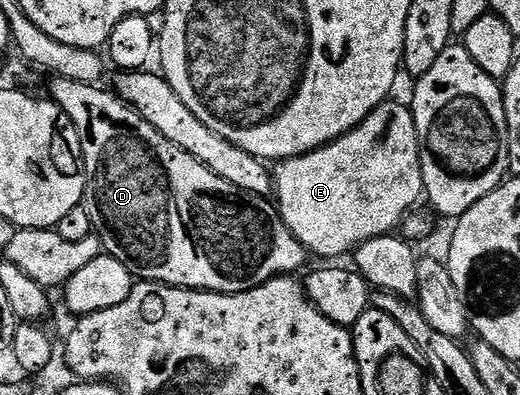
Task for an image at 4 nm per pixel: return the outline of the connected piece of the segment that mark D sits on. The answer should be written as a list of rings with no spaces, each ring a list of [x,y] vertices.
[[[58,76],[56,78],[50,79],[49,84],[49,92],[48,95],[51,99],[56,102],[56,104],[61,107],[67,114],[67,118],[71,118],[71,122],[75,126],[75,130],[79,134],[79,142],[81,143],[81,158],[85,162],[85,199],[83,201],[83,206],[86,210],[89,211],[89,217],[91,218],[91,222],[93,223],[93,230],[96,236],[101,240],[102,249],[108,255],[113,256],[119,262],[123,262],[123,266],[127,266],[127,270],[131,273],[134,278],[141,282],[148,282],[151,284],[166,284],[167,286],[171,286],[172,288],[196,288],[199,292],[222,292],[223,294],[239,294],[240,292],[246,292],[247,290],[251,290],[252,288],[258,288],[259,286],[263,286],[266,284],[268,280],[273,280],[276,276],[287,276],[290,274],[297,274],[297,271],[300,270],[301,267],[305,264],[305,256],[307,257],[307,249],[298,242],[297,239],[293,237],[291,234],[291,230],[287,227],[287,225],[283,222],[283,218],[281,217],[280,211],[274,203],[272,199],[266,198],[264,196],[257,196],[255,193],[244,192],[237,186],[233,186],[231,182],[227,182],[226,178],[221,178],[219,175],[212,172],[211,169],[207,167],[203,162],[199,160],[199,158],[193,157],[191,154],[187,152],[187,150],[181,149],[175,143],[168,141],[167,138],[163,136],[153,126],[150,122],[145,121],[143,117],[141,117],[140,113],[136,111],[130,104],[126,104],[124,100],[121,99],[118,95],[114,94],[112,91],[104,92],[104,87],[95,85],[95,84],[80,84],[79,82],[71,82],[67,78],[63,78],[62,76]]]

